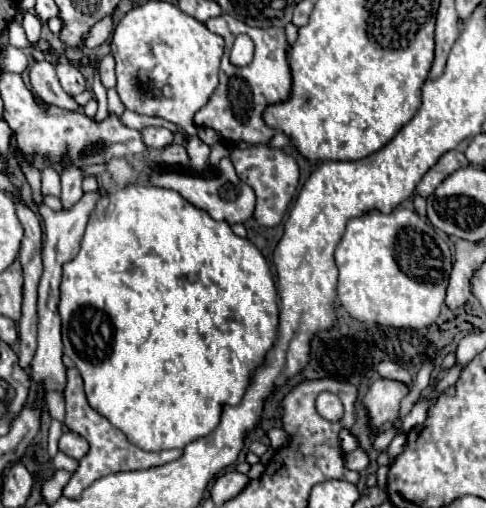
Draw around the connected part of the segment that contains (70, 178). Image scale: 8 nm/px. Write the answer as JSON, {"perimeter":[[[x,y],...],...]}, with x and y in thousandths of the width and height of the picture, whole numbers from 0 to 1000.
{"perimeter":[[[140,309],[128,317],[128,337],[123,337],[123,348],[128,348],[128,404],[140,411],[148,407],[169,384],[169,352],[173,352],[173,337],[156,325],[148,325],[148,317],[140,317]]]}

